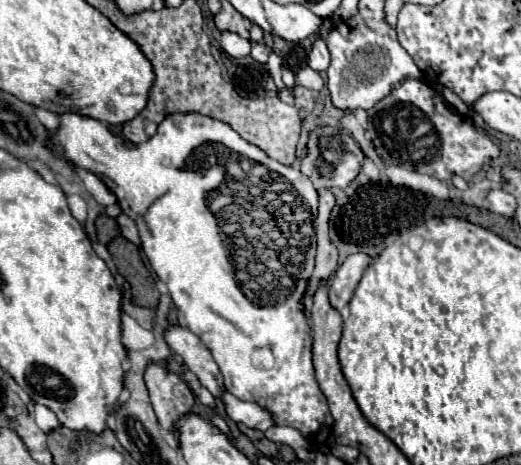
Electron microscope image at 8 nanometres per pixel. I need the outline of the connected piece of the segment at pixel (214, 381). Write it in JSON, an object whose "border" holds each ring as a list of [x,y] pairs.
{"border":[[[168,325],[164,339],[168,347],[184,359],[186,367],[200,379],[200,383],[214,397],[220,397],[224,393],[224,381],[212,353],[208,351],[208,347],[204,347],[204,343],[192,331],[180,325]]]}

